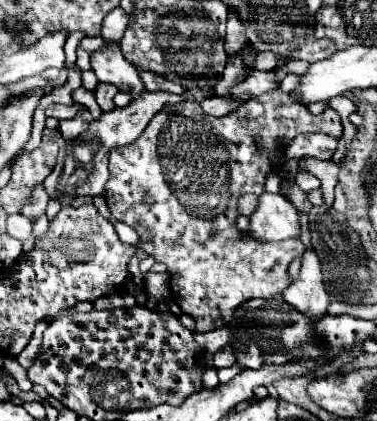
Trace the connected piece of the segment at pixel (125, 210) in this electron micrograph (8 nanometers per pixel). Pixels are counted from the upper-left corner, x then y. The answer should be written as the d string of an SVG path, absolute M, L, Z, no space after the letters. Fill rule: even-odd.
M273 91L245 101L235 113L225 117L207 115L197 101L177 103L175 107L167 107L167 111L159 111L135 143L111 151L111 179L105 193L107 207L117 221L131 225L139 233L139 247L143 247L147 255L151 255L157 263L167 265L173 299L183 313L195 319L197 333L223 327L245 301L281 295L289 285L287 267L295 257L305 253L303 243L300 239L266 243L251 239L251 235L237 229L237 201L245 191L263 193L267 175L277 171L279 163L287 161L285 151L289 141L293 141L299 133L311 131L327 131L329 135L339 137L343 131L339 113L327 105L321 115L313 115L307 107L295 103L287 93Z

